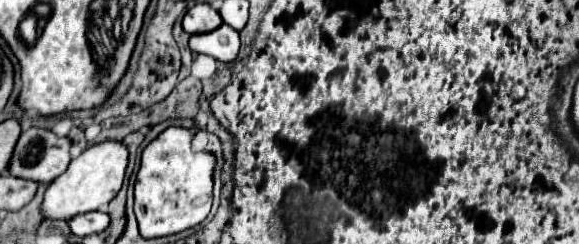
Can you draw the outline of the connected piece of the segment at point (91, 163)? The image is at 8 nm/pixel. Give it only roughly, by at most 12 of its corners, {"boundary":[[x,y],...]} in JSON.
{"boundary":[[89,147],[47,185],[43,219],[71,221],[119,193],[127,147]]}

